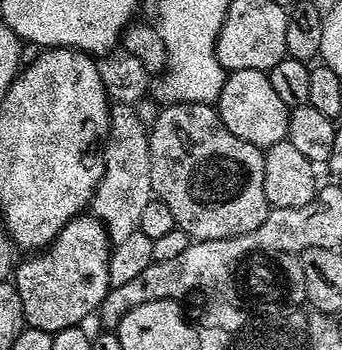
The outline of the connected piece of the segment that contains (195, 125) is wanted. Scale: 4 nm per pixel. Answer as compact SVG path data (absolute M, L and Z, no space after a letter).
M168 104L159 107L158 117L148 128L150 137L150 169L152 170L152 186L154 187L154 196L172 210L172 218L175 225L184 230L191 238L196 240L215 240L216 238L236 238L240 234L252 234L256 226L264 222L270 213L270 203L264 194L264 152L263 149L252 146L252 142L244 142L244 138L236 138L236 134L229 132L220 118L217 107L214 104Z

